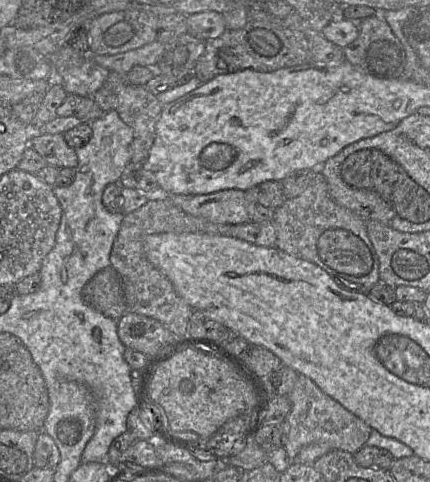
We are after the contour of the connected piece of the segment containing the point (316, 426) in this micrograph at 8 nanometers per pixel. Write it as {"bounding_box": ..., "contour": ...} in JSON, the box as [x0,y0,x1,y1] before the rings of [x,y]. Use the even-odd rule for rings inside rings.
{"bounding_box":[284,375,373,461],"contour":[[[298,375],[288,397],[290,412],[285,419],[284,448],[292,461],[298,460],[298,453],[302,447],[313,443],[328,445],[332,450],[345,450],[351,454],[366,445],[373,429],[324,393],[310,378]]]}

